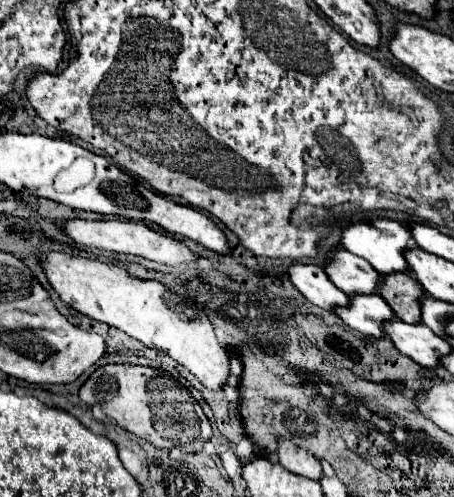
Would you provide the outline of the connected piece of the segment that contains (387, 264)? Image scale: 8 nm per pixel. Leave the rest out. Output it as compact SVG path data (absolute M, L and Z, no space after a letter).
M374 218L368 222L346 224L342 228L342 240L340 242L348 252L364 258L380 274L390 274L390 272L408 270L404 254L402 254L402 250L408 246L408 240L410 240L410 230L404 224L400 224L396 220L388 220L388 218Z

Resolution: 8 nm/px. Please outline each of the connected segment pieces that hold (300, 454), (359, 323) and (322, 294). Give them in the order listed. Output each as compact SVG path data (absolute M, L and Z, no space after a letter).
M282 440L278 444L278 460L286 470L290 470L298 476L304 476L304 478L310 478L310 480L320 480L322 478L320 460L314 458L308 450L294 446L292 442Z
M352 294L348 306L336 306L334 314L338 314L350 328L362 334L374 334L374 338L382 334L382 322L394 318L394 312L378 294Z
M292 264L288 268L290 282L298 288L302 296L306 296L314 306L330 310L334 302L346 302L346 294L338 290L324 274L324 270L316 264Z

